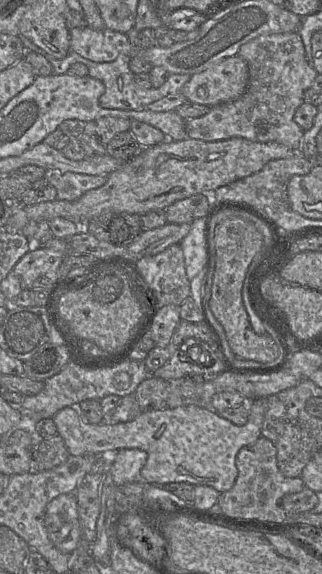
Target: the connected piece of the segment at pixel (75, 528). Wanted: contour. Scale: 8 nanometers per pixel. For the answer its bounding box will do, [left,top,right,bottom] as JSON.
[44,493,82,555]

